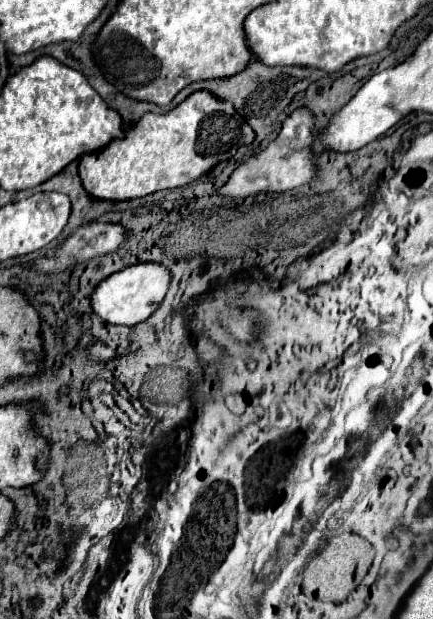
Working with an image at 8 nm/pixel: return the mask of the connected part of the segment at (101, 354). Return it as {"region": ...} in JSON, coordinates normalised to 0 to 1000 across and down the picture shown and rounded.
{"region":[[[233,553],[215,556],[215,559],[201,565],[201,572],[206,572],[206,578],[215,578],[215,582],[224,582],[224,585],[252,585],[252,582],[266,578],[266,565],[247,562],[247,559],[233,556]]]}

